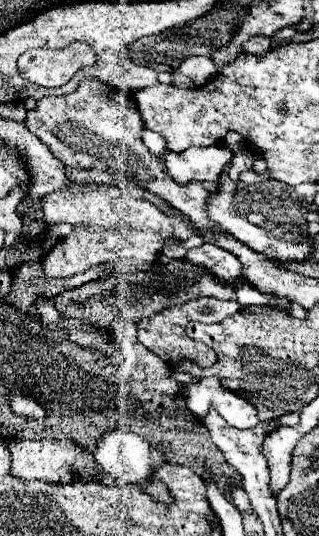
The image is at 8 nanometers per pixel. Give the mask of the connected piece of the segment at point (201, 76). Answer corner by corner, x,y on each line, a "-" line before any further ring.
190,56
174,72
174,86
186,88
196,84
206,84
216,74
216,64
206,56

